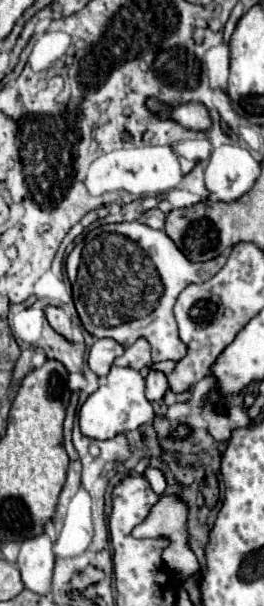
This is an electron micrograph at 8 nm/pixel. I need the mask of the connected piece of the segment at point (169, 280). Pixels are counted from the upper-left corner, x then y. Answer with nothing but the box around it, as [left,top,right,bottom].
[66,221,226,361]

